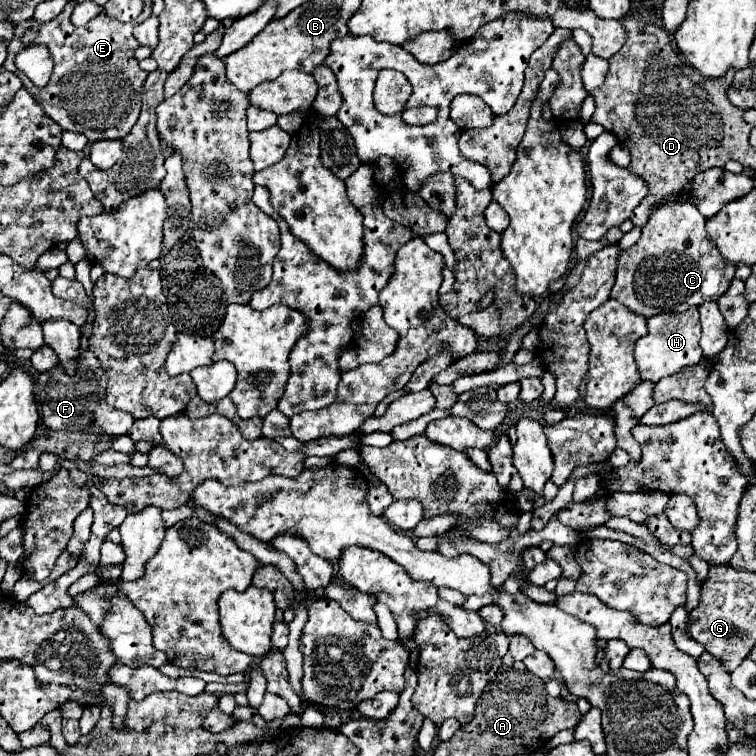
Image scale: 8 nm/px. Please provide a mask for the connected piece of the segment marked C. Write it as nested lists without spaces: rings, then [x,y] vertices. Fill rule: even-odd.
[[[671,202],[653,212],[639,242],[621,252],[611,298],[645,318],[661,312],[685,312],[701,302],[719,300],[735,278],[735,270],[737,266],[725,262],[713,246],[701,212],[689,202]]]

